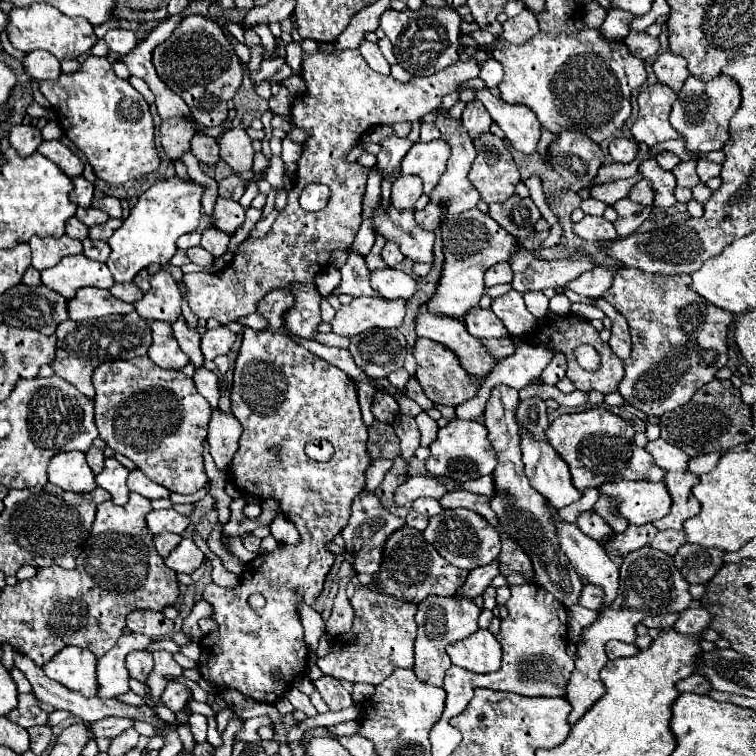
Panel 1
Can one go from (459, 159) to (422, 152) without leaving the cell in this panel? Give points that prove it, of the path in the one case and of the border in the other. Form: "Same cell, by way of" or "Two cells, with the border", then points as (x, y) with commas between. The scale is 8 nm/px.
Two cells, with the border (429, 195), (439, 184), (450, 155), (449, 145), (441, 138)

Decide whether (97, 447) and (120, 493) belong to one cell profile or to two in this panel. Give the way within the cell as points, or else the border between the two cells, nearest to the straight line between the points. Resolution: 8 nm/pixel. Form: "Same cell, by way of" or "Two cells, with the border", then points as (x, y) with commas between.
Two cells, with the border (96, 476), (98, 474), (101, 474), (106, 458)

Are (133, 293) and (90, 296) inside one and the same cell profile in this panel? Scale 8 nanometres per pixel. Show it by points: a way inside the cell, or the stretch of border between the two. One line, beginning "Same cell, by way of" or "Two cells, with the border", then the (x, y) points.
Two cells, with the border (109, 290), (114, 296), (117, 296), (119, 299), (121, 299), (121, 301), (126, 301), (127, 303), (135, 304)

